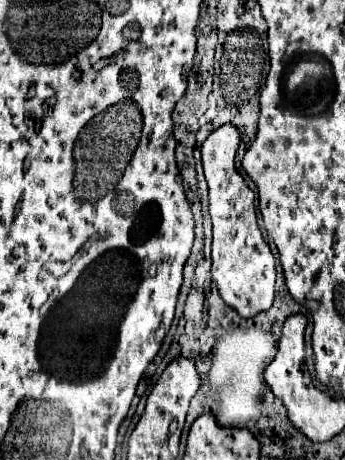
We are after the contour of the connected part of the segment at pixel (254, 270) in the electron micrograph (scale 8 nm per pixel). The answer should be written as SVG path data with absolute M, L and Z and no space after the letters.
M226 124L204 140L202 168L208 182L208 212L212 218L214 242L212 242L212 278L218 286L222 300L232 306L242 318L252 318L264 310L270 310L275 298L276 261L270 246L262 238L256 224L254 192L244 178L236 172L234 156L240 144L236 128Z

